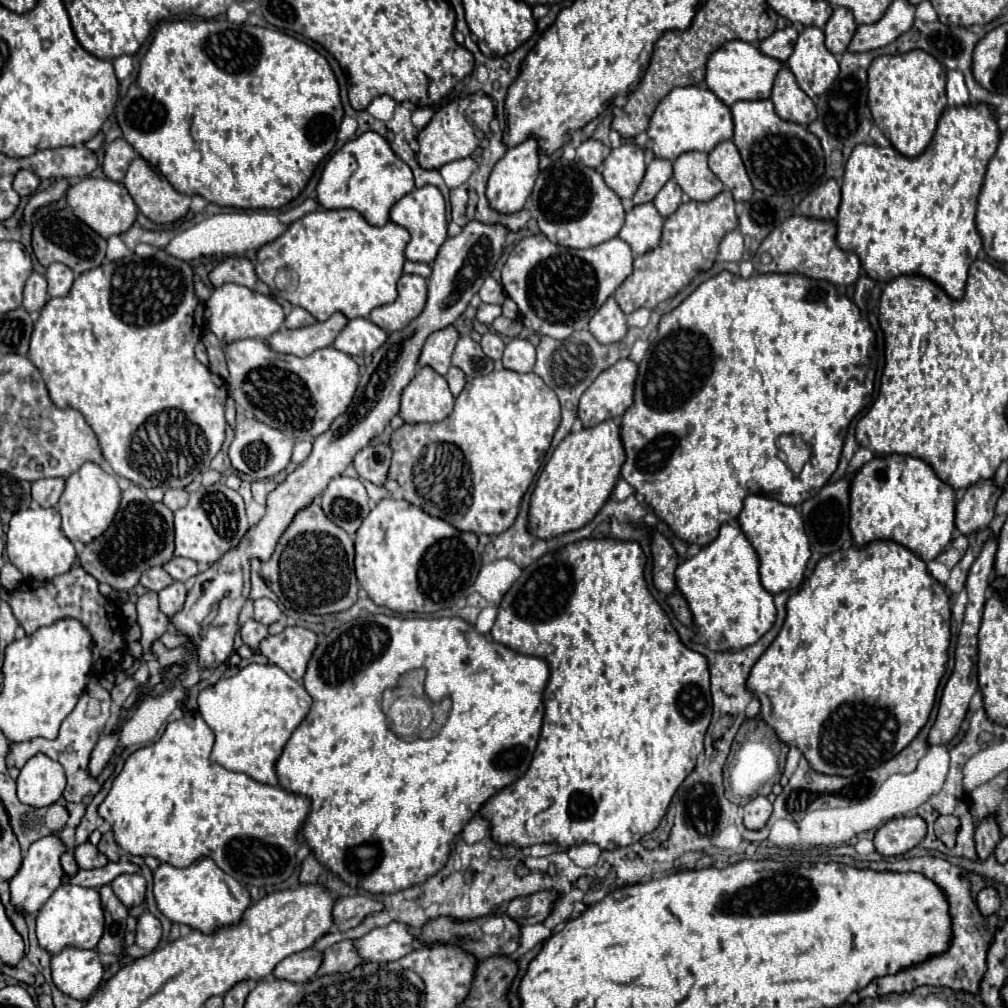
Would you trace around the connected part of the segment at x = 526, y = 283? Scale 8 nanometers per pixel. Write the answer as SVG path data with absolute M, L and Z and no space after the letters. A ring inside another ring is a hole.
M534 234L520 240L510 252L502 268L502 286L504 290L508 288L508 298L516 302L520 310L520 320L526 328L540 336L546 334L556 340L566 340L570 334L584 330L596 310L606 302L606 298L612 296L614 290L632 274L632 260L634 256L630 246L620 238L612 238L588 250L572 250L552 244L544 234Z

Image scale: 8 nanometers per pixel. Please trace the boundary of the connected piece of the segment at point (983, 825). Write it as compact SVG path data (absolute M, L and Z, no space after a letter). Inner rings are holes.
M990 814L990 816L982 818L980 824L976 826L976 850L978 850L978 858L980 860L988 858L994 852L994 848L996 848L1000 838L1002 838L1002 832L1000 832L996 816Z

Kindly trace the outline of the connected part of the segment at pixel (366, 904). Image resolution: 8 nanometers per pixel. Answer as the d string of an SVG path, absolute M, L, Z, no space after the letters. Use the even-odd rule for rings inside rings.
M354 896L354 898L338 898L334 906L334 926L344 932L364 922L366 916L382 912L384 904L368 898L368 896Z

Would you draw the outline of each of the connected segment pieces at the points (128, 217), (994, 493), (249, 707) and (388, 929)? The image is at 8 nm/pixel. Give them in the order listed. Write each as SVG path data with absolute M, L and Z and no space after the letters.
M84 178L68 188L66 198L68 198L68 206L72 208L72 212L106 240L110 236L128 232L138 216L138 206L134 204L128 190L122 184L112 182L108 178Z
M992 478L968 486L966 494L956 506L958 530L968 536L970 530L986 528L994 518L994 508L1000 494L1002 494L1002 486L996 486Z
M248 664L232 678L220 678L198 696L198 712L216 736L210 758L226 770L244 772L256 782L278 786L276 762L310 706L312 698L306 688L276 664Z
M392 922L356 940L356 950L366 962L390 962L410 954L414 950L414 942L416 936L408 924Z

